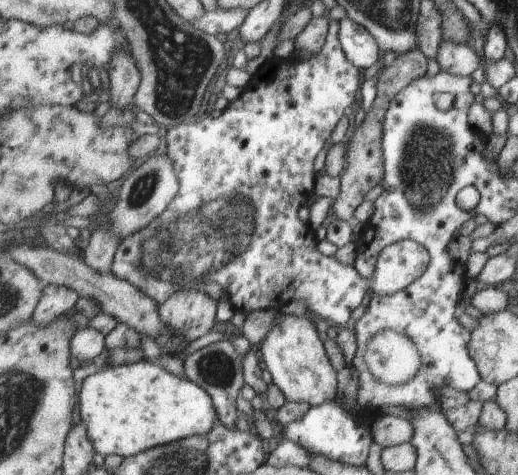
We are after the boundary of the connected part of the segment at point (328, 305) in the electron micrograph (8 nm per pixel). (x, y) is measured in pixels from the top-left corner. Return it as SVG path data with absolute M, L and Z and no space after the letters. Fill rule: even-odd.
M330 20L330 31L328 32L328 39L326 45L322 48L320 53L305 61L295 59L293 56L289 58L271 57L264 65L256 72L248 82L248 85L242 89L239 97L234 101L229 102L229 105L221 112L217 118L211 118L211 115L205 116L203 120L195 121L194 123L183 123L182 125L175 125L169 128L166 134L165 143L167 154L173 161L175 172L178 174L180 180L180 189L174 201L168 206L165 213L154 224L151 224L147 230L140 231L135 235L131 235L123 240L118 246L114 263L111 270L122 279L127 279L131 284L137 288L145 291L151 298L159 302L161 306L168 298L171 298L173 293L183 289L199 289L206 284L207 281L215 279L227 288L230 294L229 299L234 304L235 309L243 311L245 314L250 314L253 311L260 311L263 309L279 308L275 306L277 294L283 292L283 298L287 298L286 302L291 300L305 300L307 310L313 314L324 318L328 322L337 327L350 326L352 323L351 316L353 312L363 304L363 298L369 290L373 290L381 295L390 295L405 290L411 286L418 278L421 278L425 271L429 270L430 252L419 242L413 239L405 239L386 246L380 257L380 269L376 270L373 277L364 277L353 264L352 266L345 266L338 259L333 256L323 256L317 248L318 241L315 240L315 230L309 222L303 222L297 214L299 208L308 202L307 194L301 192L313 192L316 185L316 172L313 168L316 160L323 158L325 150L329 144L329 138L333 134L333 130L337 128L339 120L343 118L347 108L355 108L359 102L359 89L363 82L363 72L365 68L359 68L352 63L345 54L340 41L340 21Z

